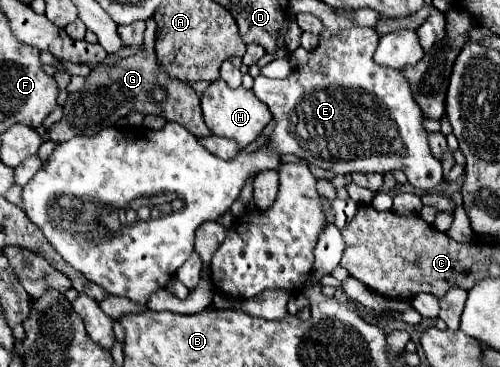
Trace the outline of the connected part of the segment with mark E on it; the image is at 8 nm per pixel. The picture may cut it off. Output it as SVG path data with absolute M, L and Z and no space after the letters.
M354 27L344 35L332 39L328 31L322 31L318 47L312 51L306 67L294 69L286 79L268 79L258 75L254 79L254 95L268 105L276 127L270 135L270 147L282 153L294 153L308 163L322 169L330 169L336 175L350 173L390 173L404 171L408 183L416 189L434 189L442 183L442 165L432 157L428 147L428 131L422 127L424 115L414 103L408 83L400 71L388 71L388 67L376 67L372 55L380 35L374 27Z

